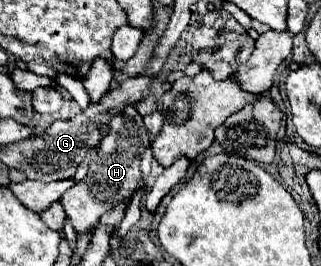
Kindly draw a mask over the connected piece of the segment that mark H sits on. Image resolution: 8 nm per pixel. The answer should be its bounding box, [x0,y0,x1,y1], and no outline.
[61,105,151,233]

